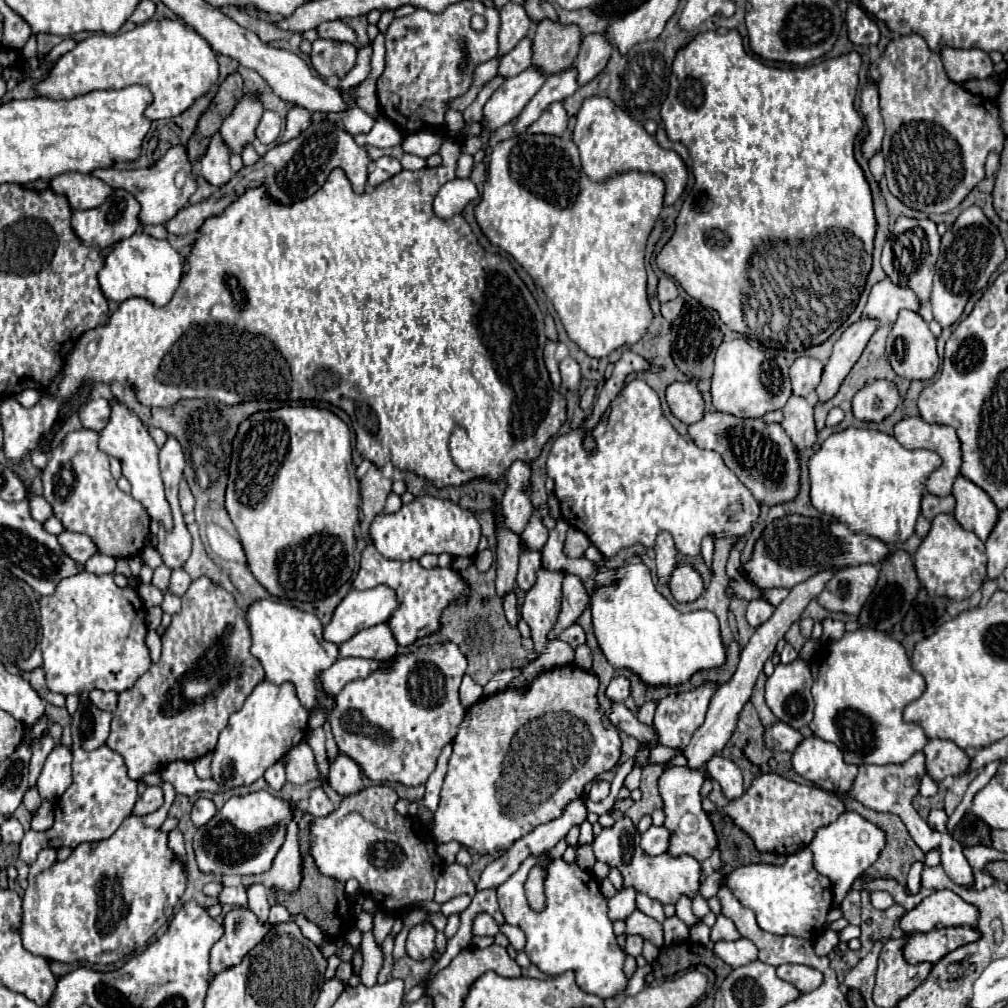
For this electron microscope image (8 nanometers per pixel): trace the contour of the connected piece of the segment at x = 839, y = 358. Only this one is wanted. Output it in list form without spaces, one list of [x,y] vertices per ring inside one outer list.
[[[862,316],[840,336],[840,340],[834,344],[830,362],[824,368],[822,382],[816,388],[816,396],[820,402],[830,400],[838,392],[842,380],[848,376],[848,372],[852,370],[852,366],[856,364],[856,360],[860,358],[868,340],[876,330],[878,330],[878,320]]]

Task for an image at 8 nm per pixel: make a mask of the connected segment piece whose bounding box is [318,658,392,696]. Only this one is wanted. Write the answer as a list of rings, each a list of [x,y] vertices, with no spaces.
[[[338,658],[334,666],[320,672],[318,682],[322,692],[336,696],[348,682],[368,678],[380,668],[388,668],[392,660],[366,660],[366,658]]]

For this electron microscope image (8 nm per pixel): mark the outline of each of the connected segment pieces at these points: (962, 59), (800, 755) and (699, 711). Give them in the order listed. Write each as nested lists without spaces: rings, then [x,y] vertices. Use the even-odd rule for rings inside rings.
[[[942,48],[940,50],[946,74],[952,82],[966,82],[972,78],[990,78],[994,72],[994,64],[990,56],[982,50],[956,50]]]
[[[816,736],[804,738],[792,756],[794,770],[828,792],[848,792],[858,768],[842,760],[842,752],[834,744],[826,744]]]
[[[704,684],[690,692],[668,694],[656,706],[654,730],[660,746],[684,750],[692,734],[702,726],[710,698],[716,692],[716,684]]]

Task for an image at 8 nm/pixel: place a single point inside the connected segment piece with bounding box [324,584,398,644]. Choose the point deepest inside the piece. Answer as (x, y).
(361, 609)

